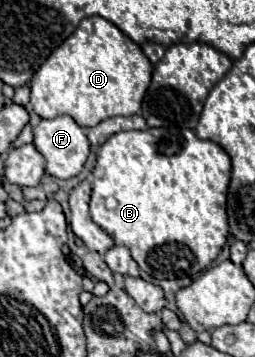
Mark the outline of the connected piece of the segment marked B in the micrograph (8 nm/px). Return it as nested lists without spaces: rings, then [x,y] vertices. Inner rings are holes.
[[[144,129],[112,135],[98,151],[92,171],[90,217],[116,245],[130,249],[134,261],[156,279],[194,277],[210,267],[228,237],[226,193],[230,183],[230,157],[214,141],[202,141],[190,129]]]

